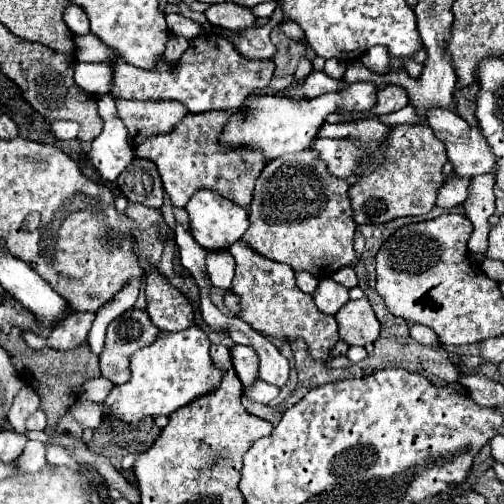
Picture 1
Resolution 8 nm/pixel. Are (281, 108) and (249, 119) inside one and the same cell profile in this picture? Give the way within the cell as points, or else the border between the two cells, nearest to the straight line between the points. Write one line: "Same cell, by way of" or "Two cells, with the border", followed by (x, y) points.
Same cell, by way of (266, 119)

